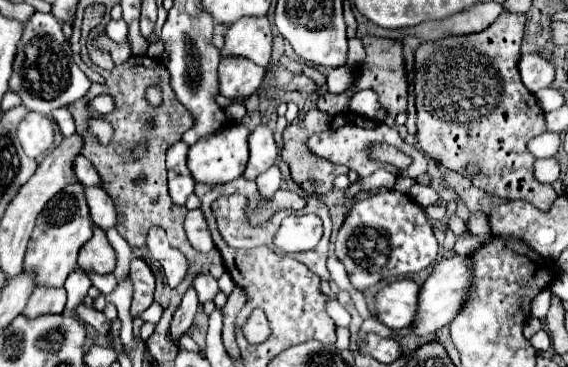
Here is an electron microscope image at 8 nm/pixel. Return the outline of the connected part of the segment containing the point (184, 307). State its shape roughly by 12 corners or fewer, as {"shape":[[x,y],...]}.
{"shape":[[193,287],[173,315],[171,335],[183,335],[195,319],[199,297]]}

